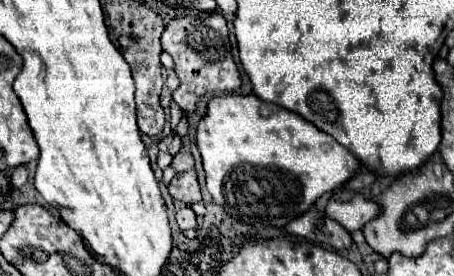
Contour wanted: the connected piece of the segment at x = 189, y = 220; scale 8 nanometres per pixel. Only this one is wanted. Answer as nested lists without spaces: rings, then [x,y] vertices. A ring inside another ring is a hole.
[[[184,206],[176,212],[176,222],[180,226],[180,230],[188,230],[188,228],[196,228],[196,214],[190,206]]]

